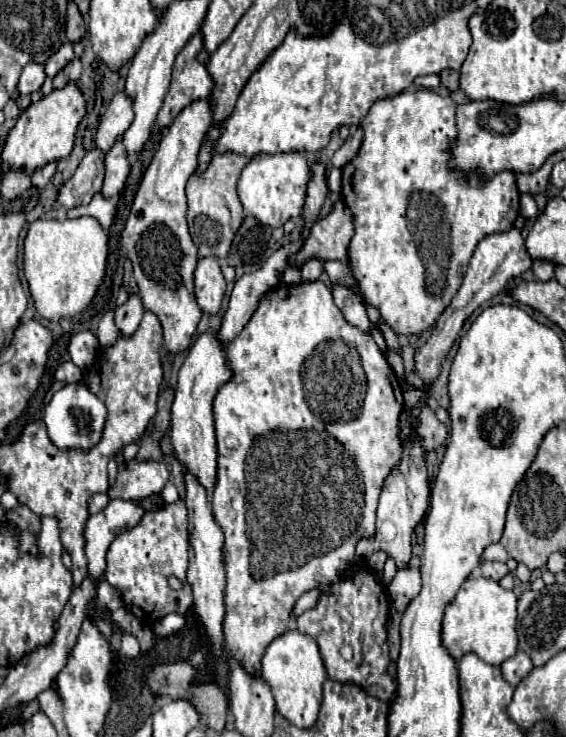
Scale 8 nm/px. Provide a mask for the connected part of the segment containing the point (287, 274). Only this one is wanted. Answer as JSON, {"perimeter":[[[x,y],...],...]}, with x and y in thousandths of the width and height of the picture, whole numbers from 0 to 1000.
{"perimeter":[[[528,361],[507,364],[496,374],[496,385],[528,385],[528,383],[532,383],[532,364]]]}

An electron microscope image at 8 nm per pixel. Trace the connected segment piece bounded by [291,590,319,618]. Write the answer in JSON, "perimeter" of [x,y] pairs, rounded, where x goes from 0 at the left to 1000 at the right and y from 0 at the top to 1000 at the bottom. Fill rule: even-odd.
{"perimeter":[[[549,801],[549,803],[535,806],[535,809],[521,817],[521,822],[518,822],[518,828],[514,828],[514,839],[525,839],[525,836],[528,836],[528,833],[535,833],[542,825],[557,822],[560,809],[564,809],[564,801]]]}

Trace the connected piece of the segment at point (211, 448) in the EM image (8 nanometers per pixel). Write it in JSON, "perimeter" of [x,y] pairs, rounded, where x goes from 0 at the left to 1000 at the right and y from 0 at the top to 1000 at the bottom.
{"perimeter":[[[362,448],[348,456],[345,467],[334,472],[327,491],[316,502],[316,518],[309,529],[309,545],[302,554],[302,597],[309,616],[341,640],[348,651],[373,665],[380,657],[383,638],[383,602],[376,581],[376,543],[387,526],[412,513],[412,502],[401,486],[401,467],[383,459],[383,448]]]}

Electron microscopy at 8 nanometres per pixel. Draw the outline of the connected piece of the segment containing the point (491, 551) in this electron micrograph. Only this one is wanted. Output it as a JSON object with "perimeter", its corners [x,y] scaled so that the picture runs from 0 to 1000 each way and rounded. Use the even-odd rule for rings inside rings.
{"perimeter":[[[867,738],[867,741],[857,746],[853,760],[882,760],[882,763],[896,763],[896,760],[899,760],[899,752],[896,752],[896,746],[892,746],[885,738]]]}

